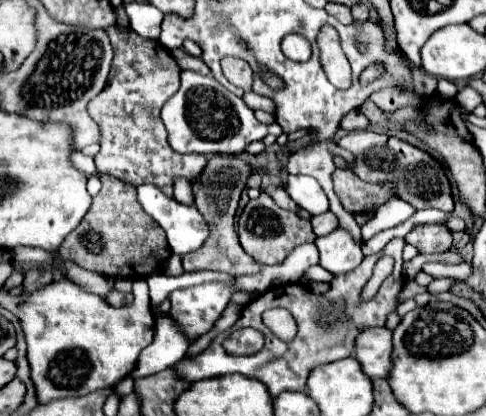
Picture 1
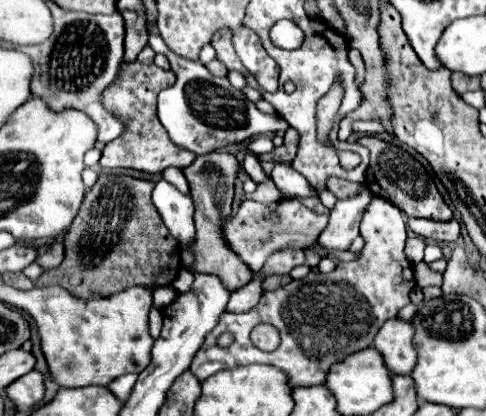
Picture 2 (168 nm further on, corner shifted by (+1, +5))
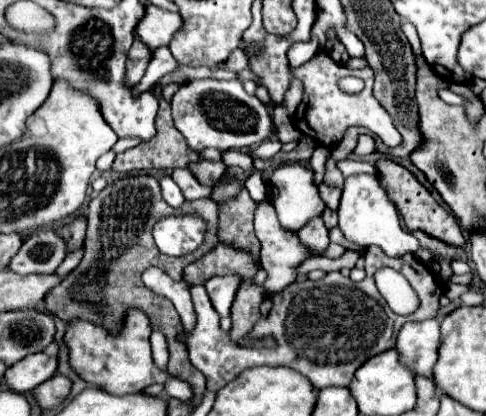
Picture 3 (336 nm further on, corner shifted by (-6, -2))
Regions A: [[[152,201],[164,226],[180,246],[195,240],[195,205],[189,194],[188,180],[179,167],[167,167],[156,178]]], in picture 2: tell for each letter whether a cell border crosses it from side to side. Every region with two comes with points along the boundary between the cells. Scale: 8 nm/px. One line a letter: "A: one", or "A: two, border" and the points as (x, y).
A: two, border (160, 177), (168, 180), (182, 193), (188, 194)

